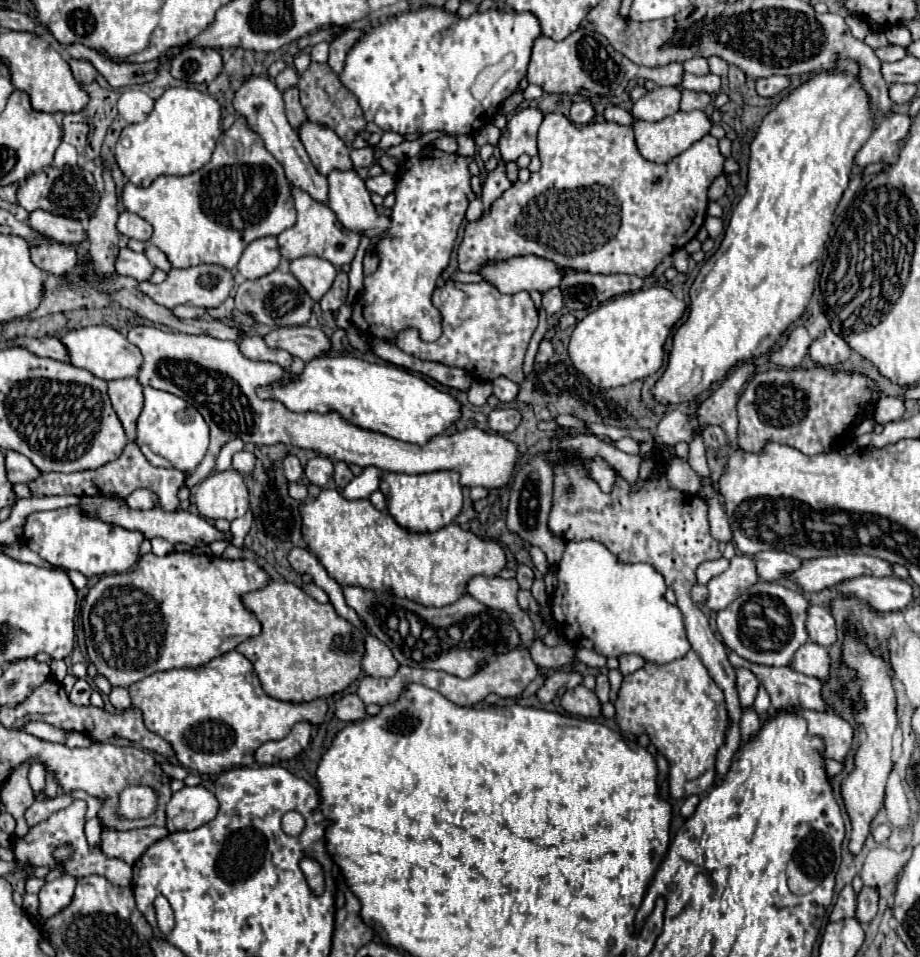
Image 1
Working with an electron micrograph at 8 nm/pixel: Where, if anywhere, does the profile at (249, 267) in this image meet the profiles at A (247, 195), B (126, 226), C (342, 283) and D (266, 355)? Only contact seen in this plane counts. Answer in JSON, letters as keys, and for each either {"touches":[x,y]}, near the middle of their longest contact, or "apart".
{"A":{"touches":[249,243]},"B":"apart","C":"apart","D":"apart"}

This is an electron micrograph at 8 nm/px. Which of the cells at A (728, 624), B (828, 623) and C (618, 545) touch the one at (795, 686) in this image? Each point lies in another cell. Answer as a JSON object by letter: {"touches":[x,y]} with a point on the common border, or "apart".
{"A":{"touches":[755,662]},"B":"apart","C":{"touches":[729,661]}}

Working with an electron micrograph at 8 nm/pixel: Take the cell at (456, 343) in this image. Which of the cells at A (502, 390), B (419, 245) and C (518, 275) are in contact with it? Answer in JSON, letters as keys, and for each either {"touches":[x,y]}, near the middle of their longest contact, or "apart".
{"A":{"touches":[507,378]},"B":{"touches":[418,330]},"C":{"touches":[503,291]}}

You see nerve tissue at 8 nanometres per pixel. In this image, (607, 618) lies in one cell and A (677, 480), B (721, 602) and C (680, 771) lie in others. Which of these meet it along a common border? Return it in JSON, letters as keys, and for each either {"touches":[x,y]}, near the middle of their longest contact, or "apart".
{"A":"apart","B":"apart","C":{"touches":[671,661]}}

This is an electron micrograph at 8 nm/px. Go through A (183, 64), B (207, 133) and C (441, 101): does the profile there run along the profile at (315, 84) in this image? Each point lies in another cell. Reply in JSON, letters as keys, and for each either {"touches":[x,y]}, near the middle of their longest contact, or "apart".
{"A":"apart","B":"apart","C":{"touches":[355,96]}}

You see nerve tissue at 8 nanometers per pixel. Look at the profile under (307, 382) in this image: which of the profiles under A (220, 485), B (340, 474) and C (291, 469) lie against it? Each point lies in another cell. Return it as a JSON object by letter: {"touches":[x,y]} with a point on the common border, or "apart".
{"A":"apart","B":"apart","C":"apart"}

